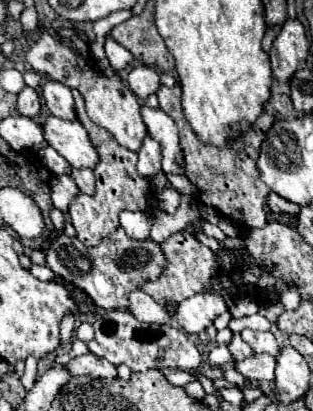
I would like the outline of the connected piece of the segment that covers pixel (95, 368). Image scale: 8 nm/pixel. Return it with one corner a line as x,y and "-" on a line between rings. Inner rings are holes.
87,352
83,356
75,356
65,364
67,372
71,376
79,376
79,374
87,374
91,378
105,378
105,380
113,380
117,378
117,368
105,360
105,358
97,358
95,354

